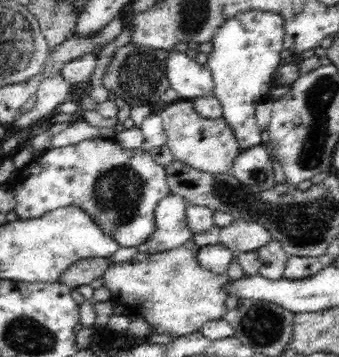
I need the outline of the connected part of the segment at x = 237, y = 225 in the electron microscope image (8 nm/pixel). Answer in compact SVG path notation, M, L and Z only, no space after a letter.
M243 219L234 220L229 225L221 227L219 232L219 242L236 254L256 251L270 239L270 232L263 225Z

